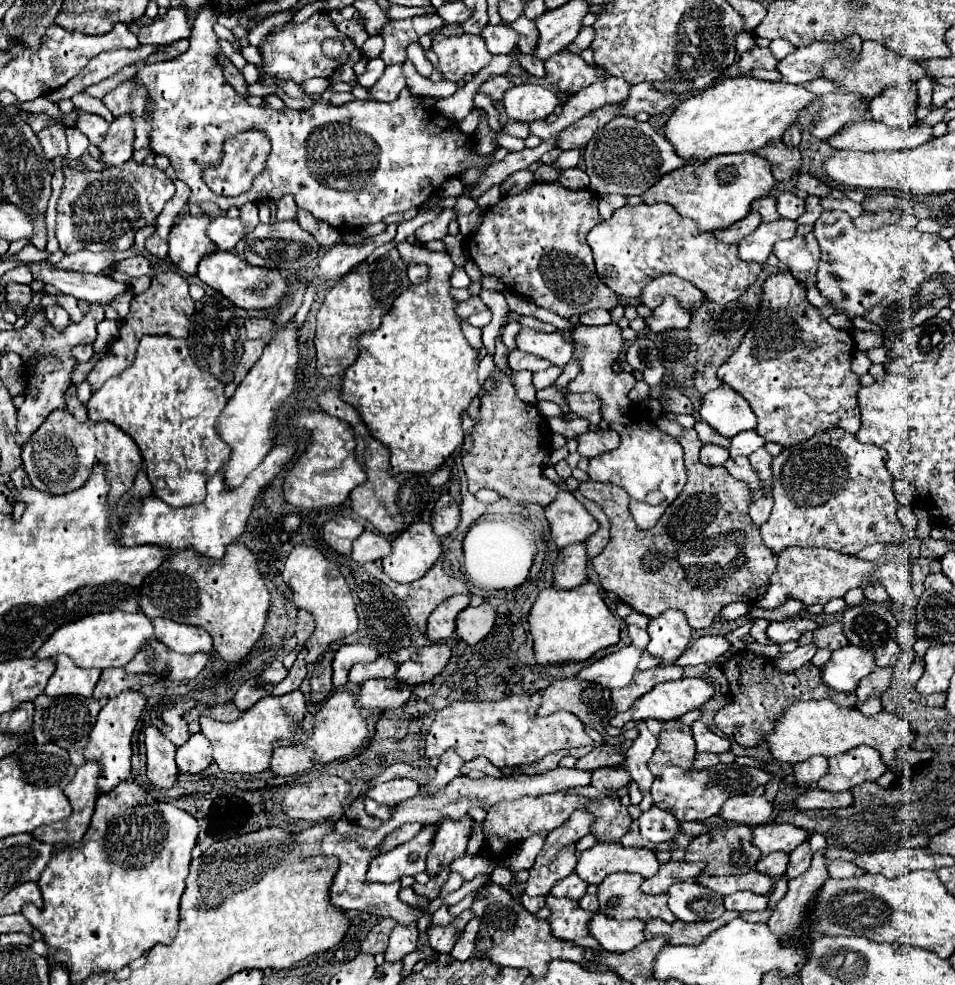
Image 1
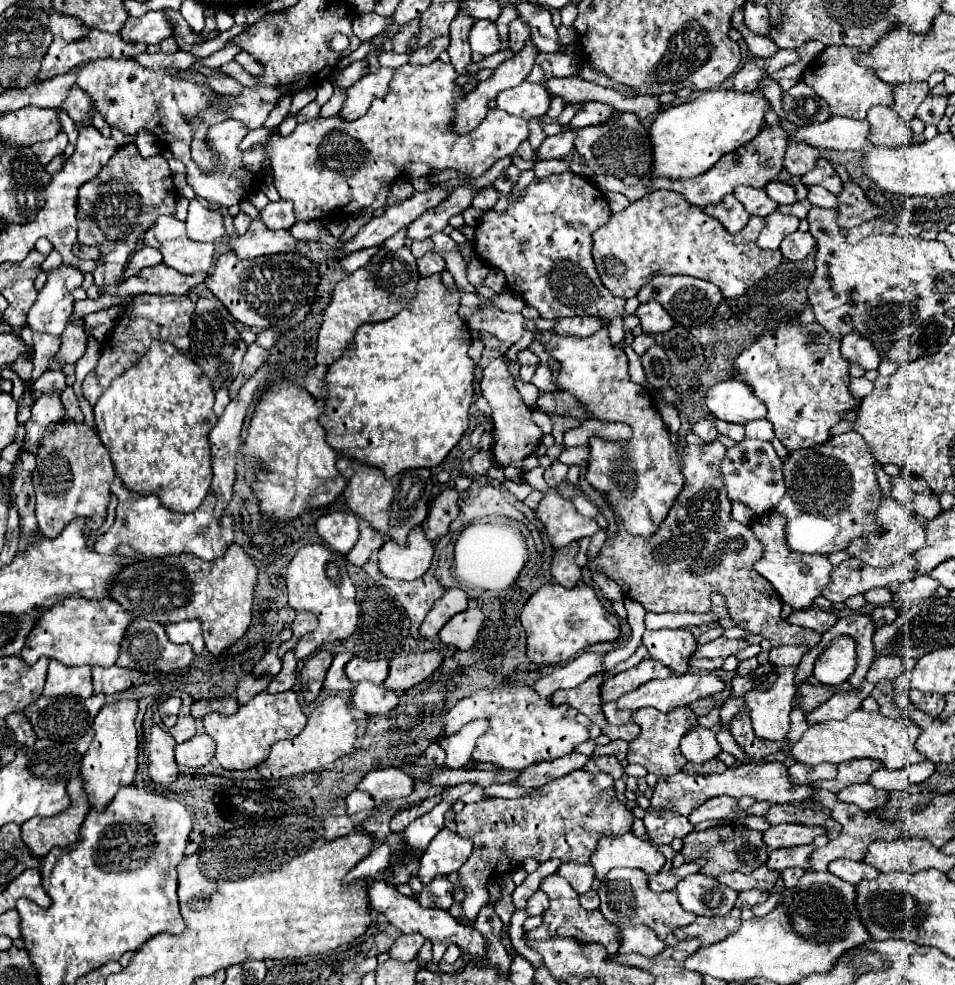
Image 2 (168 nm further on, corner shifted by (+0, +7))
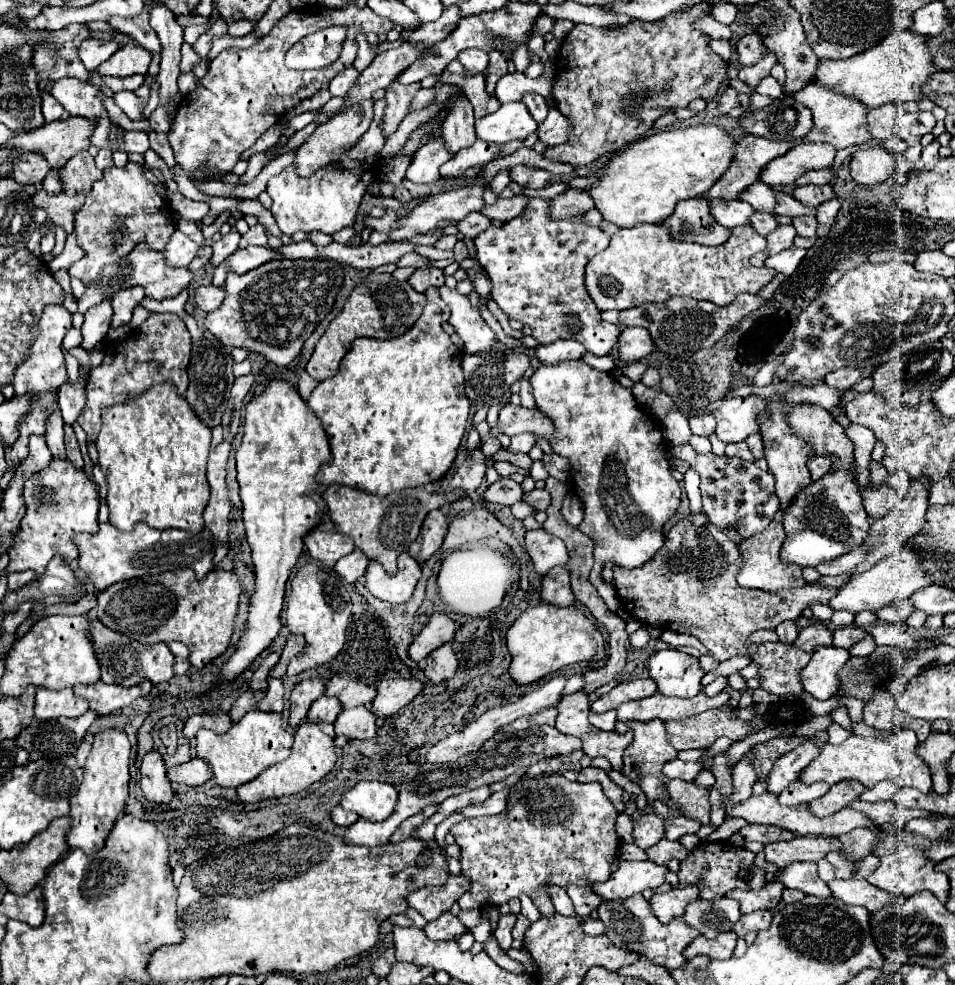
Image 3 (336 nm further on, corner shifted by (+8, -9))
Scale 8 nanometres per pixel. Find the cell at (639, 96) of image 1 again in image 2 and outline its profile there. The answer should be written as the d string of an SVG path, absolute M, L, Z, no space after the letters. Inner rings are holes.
M584 102L584 108L580 108L580 112L576 112L576 120L572 120L572 124L568 124L568 128L594 126L594 124L608 120L610 114L612 114L612 106L608 106L608 104Z

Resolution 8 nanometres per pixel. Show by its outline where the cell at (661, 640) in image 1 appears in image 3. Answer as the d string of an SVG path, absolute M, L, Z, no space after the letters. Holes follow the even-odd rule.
M656 650L646 662L646 670L650 678L656 680L658 692L664 696L692 698L702 690L700 678L704 676L704 672L700 670L698 660L680 650Z

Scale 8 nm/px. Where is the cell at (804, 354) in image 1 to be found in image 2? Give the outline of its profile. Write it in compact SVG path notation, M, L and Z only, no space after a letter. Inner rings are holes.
M782 322L776 332L762 336L736 358L736 370L766 404L766 420L772 422L776 438L788 452L824 444L828 430L840 420L840 414L856 408L848 392L848 362L840 354L840 342L818 322Z

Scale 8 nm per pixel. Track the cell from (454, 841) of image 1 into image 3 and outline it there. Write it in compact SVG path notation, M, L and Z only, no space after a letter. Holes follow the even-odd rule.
M450 874L442 886L426 886L408 896L408 904L416 908L426 920L436 920L440 912L452 908L452 904L470 888L470 880L464 874Z

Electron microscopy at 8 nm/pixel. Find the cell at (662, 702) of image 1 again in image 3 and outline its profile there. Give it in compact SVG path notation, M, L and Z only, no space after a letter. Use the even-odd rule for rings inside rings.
M700 692L694 698L666 698L662 694L654 694L650 698L626 702L620 708L616 708L616 712L620 722L632 722L632 720L650 722L654 718L668 722L668 720L684 720L708 708L726 705L729 699L730 696L726 692L721 692L713 698L706 696L704 692Z

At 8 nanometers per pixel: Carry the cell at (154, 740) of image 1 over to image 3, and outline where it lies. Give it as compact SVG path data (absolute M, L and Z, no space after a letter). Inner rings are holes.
M150 750L144 758L142 758L142 766L140 766L140 788L142 794L150 800L150 802L170 802L174 792L172 786L166 778L166 766L162 756L156 750Z

